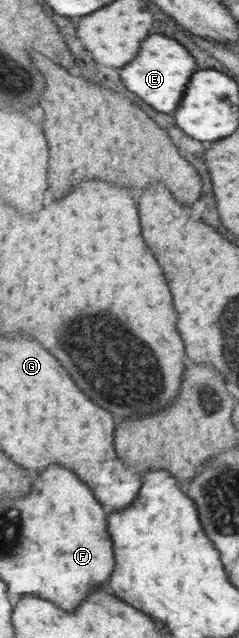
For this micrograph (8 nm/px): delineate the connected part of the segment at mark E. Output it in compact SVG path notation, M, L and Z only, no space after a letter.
M155 34L155 36L149 36L149 42L145 42L145 50L141 58L125 66L121 74L129 90L137 94L137 97L141 97L159 112L175 114L176 110L183 105L183 100L191 88L192 79L200 70L195 56L179 40Z

